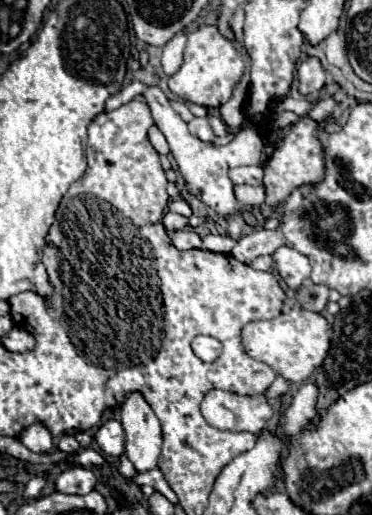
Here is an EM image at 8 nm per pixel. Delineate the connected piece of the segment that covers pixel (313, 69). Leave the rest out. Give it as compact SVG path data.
M306 57L298 63L298 93L300 95L312 95L318 93L324 87L326 73L316 57Z

